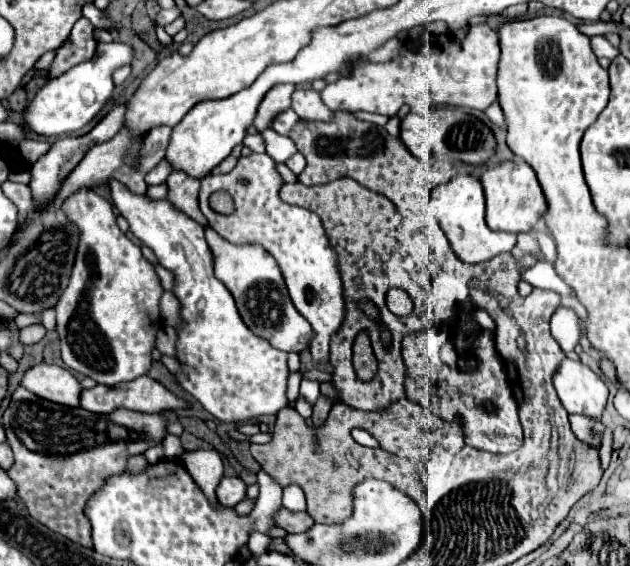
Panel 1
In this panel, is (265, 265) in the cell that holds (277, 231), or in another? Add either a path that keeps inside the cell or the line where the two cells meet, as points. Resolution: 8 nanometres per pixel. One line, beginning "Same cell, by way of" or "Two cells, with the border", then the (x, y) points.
Two cells, with the border (209, 225), (228, 242), (237, 245), (258, 243), (274, 257), (282, 271), (288, 294), (296, 310), (308, 320), (312, 330)

